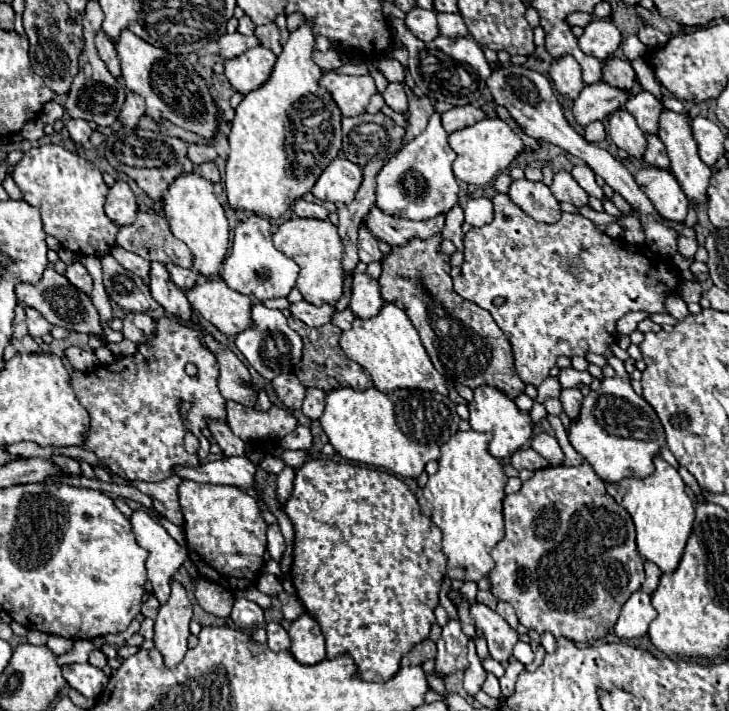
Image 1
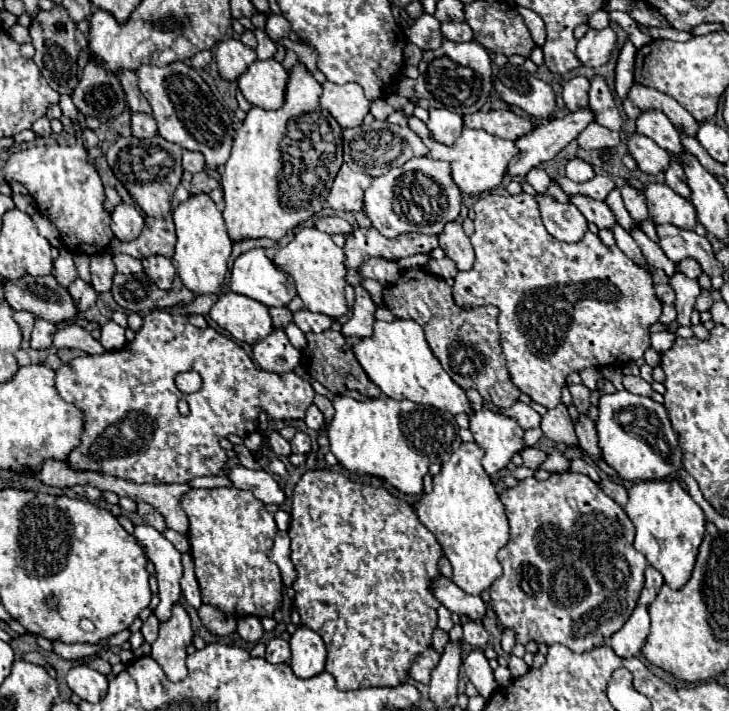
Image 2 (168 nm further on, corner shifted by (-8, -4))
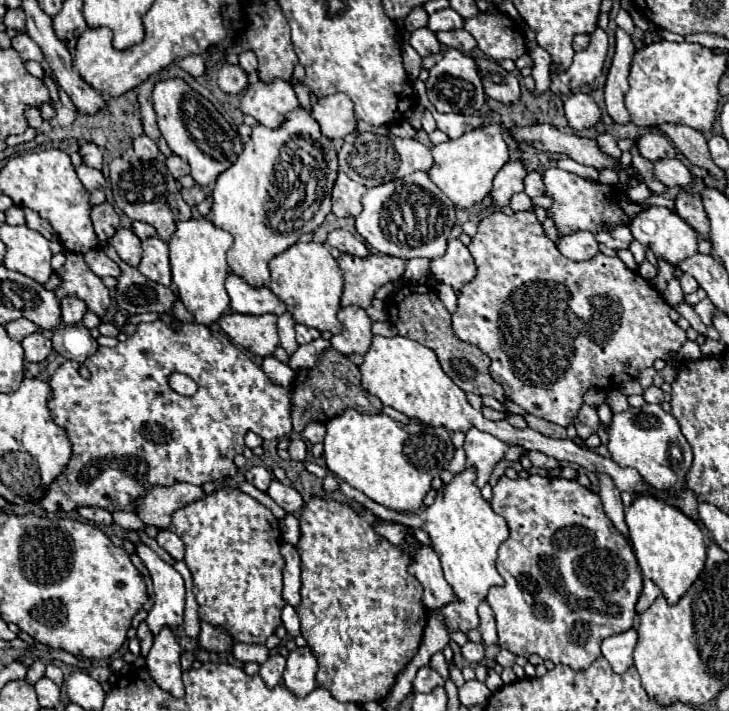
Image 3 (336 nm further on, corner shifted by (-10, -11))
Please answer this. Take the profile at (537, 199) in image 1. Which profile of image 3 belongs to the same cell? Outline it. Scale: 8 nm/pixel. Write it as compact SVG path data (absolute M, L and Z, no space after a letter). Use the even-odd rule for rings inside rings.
M573 231L569 235L561 235L557 249L571 261L587 261L599 253L597 241L591 231Z

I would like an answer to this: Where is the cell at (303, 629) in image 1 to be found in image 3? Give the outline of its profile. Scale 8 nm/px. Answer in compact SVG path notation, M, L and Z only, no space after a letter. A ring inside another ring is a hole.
M297 647L287 657L287 667L283 673L283 683L295 695L307 695L317 687L317 655L309 647Z

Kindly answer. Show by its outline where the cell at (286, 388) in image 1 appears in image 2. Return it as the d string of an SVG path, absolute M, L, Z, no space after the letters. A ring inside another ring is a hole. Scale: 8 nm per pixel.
M153 310L149 314L143 316L143 326L135 332L135 338L131 342L125 344L125 348L121 350L111 350L111 352L103 352L103 354L95 354L95 356L81 356L81 358L75 358L67 364L61 364L61 368L57 370L57 378L55 378L55 386L61 394L61 398L65 402L73 402L81 414L83 414L83 434L81 434L81 444L69 454L67 458L67 464L73 468L73 470L89 470L89 472L101 472L101 474L109 474L109 476L115 476L115 478L121 478L121 480L129 480L129 482L137 482L137 484L143 484L143 482L167 482L167 484L179 484L179 482L189 482L197 476L215 476L219 474L225 464L227 464L227 454L225 450L219 446L219 440L221 438L227 438L229 434L235 434L235 436L247 436L251 432L257 430L257 418L259 418L259 412L263 410L271 420L299 420L299 418L305 418L305 410L309 408L309 404L313 404L313 398L315 398L315 390L311 388L311 384L303 378L299 378L297 374L293 372L285 372L285 374L275 374L275 372L265 372L263 368L259 368L249 356L247 352L231 338L223 336L221 332L217 332L215 328L207 326L205 330L193 326L189 322L189 318L185 314L167 314L167 312L161 312L161 310ZM185 370L197 370L203 378L203 386L201 390L193 392L193 394L183 394L177 390L175 386L175 376L179 372L185 372ZM179 400L187 400L189 404L189 414L187 416L181 416L179 408L177 408L177 402Z

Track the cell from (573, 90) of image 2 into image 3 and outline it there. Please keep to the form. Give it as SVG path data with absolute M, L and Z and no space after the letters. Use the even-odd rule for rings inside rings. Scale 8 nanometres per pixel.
M579 91L565 99L565 117L571 129L581 131L581 129L597 125L601 119L601 111L591 95Z

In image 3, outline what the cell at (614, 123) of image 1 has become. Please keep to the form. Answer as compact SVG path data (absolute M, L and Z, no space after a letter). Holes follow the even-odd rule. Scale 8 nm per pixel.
M659 159L655 165L655 179L659 179L667 187L687 187L693 183L689 169L679 159Z

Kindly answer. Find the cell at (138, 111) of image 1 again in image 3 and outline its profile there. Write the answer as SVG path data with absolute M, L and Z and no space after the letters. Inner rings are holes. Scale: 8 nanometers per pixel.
M139 135L133 141L133 149L135 149L139 159L155 159L155 157L159 157L159 147L147 135Z

